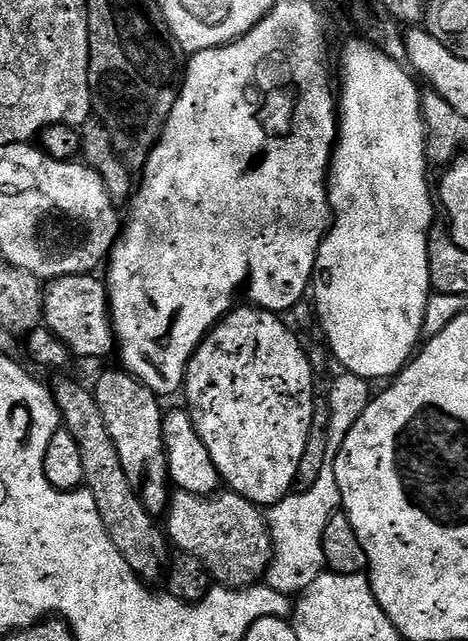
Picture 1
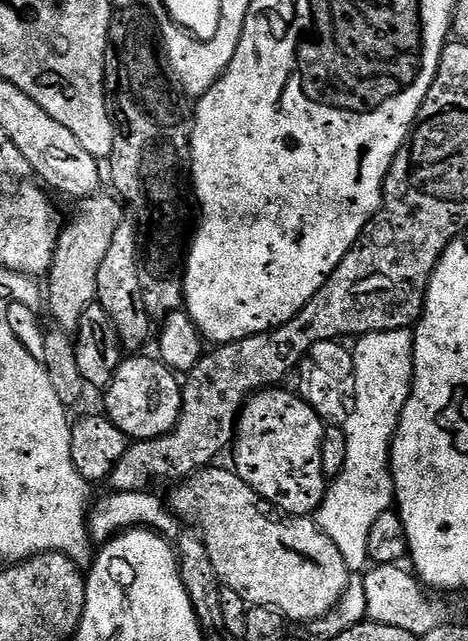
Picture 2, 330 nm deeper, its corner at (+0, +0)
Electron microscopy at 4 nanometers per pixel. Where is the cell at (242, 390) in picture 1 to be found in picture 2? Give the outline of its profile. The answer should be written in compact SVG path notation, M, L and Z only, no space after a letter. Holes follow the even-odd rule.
M273 386L245 400L234 425L234 447L231 449L232 460L236 463L234 471L273 509L290 516L308 518L324 501L326 491L326 473L322 467L322 445L326 439L326 424L295 391L283 392L282 389L283 387Z

